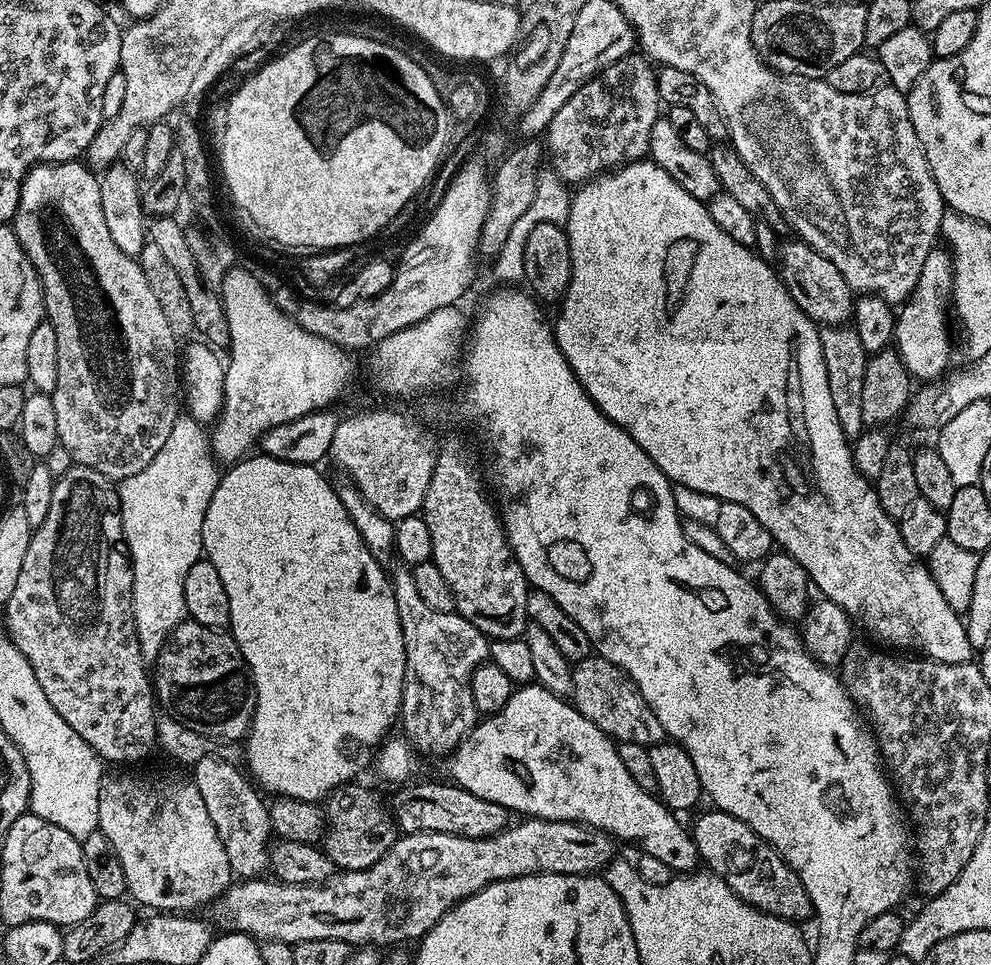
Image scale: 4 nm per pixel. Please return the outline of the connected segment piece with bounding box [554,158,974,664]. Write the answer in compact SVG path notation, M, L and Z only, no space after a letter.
M650 158L635 160L633 164L624 164L613 168L602 176L595 176L586 184L581 184L571 193L568 205L568 223L566 225L570 242L570 262L572 277L568 289L564 291L563 300L559 301L560 313L554 316L556 345L562 350L570 370L578 378L596 408L610 422L622 426L638 446L646 452L658 470L666 474L673 485L690 486L702 494L710 494L721 502L738 502L746 506L762 526L772 535L773 541L783 551L802 565L802 570L810 577L810 582L822 590L825 600L838 602L842 610L851 616L857 625L868 632L873 632L880 640L893 644L896 648L909 648L909 653L919 654L929 660L941 660L947 664L966 664L973 659L974 649L965 621L961 613L955 612L943 597L938 582L928 572L927 563L921 557L906 550L902 542L899 523L878 502L878 494L870 483L869 477L862 475L852 460L852 444L844 435L834 414L834 402L830 398L830 382L826 382L826 362L822 362L820 345L820 328L790 298L784 281L780 279L777 269L769 261L756 255L752 248L744 248L730 238L711 218L708 205L703 200L686 194L674 178L662 166Z

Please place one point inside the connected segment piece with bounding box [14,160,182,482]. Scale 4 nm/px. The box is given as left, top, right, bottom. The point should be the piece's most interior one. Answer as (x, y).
(119, 392)

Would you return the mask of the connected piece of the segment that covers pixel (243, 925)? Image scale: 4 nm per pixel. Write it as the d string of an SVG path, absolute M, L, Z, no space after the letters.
M535 818L521 821L521 824L513 823L486 838L462 838L430 832L404 834L397 838L381 860L374 862L374 866L361 872L341 871L327 884L285 884L275 878L248 878L221 891L218 899L210 905L210 920L217 929L245 932L260 942L273 940L295 946L311 940L341 940L350 946L400 946L403 940L419 941L458 902L494 882L538 874L596 874L612 856L613 837L588 824Z

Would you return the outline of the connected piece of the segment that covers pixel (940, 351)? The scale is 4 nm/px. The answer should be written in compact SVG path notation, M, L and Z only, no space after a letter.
M947 247L932 248L911 299L899 309L896 318L895 351L899 352L908 375L920 382L943 377L950 368L948 359L952 356L952 340L948 337L948 314L950 318L953 263L952 253Z

